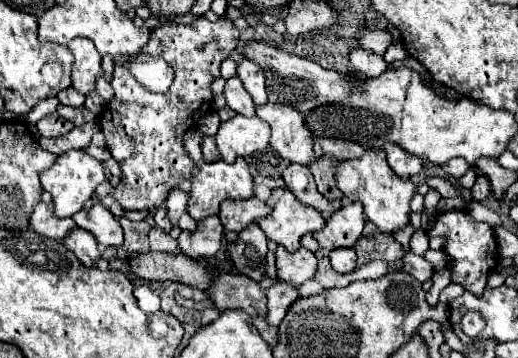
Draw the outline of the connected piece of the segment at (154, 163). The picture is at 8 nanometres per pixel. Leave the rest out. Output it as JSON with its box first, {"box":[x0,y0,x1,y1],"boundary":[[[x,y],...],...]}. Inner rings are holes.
{"box":[95,16,240,210],"boundary":[[[204,16],[192,24],[160,26],[150,34],[144,52],[164,58],[174,68],[174,82],[164,94],[150,94],[124,66],[124,58],[114,62],[114,98],[98,116],[100,130],[106,136],[106,146],[120,164],[124,178],[117,187],[102,187],[95,192],[99,198],[114,196],[124,210],[146,210],[160,206],[172,188],[192,176],[194,162],[184,150],[184,134],[202,116],[202,110],[212,102],[210,84],[220,76],[220,64],[238,46],[240,30],[232,20],[220,16],[216,22]]]}

